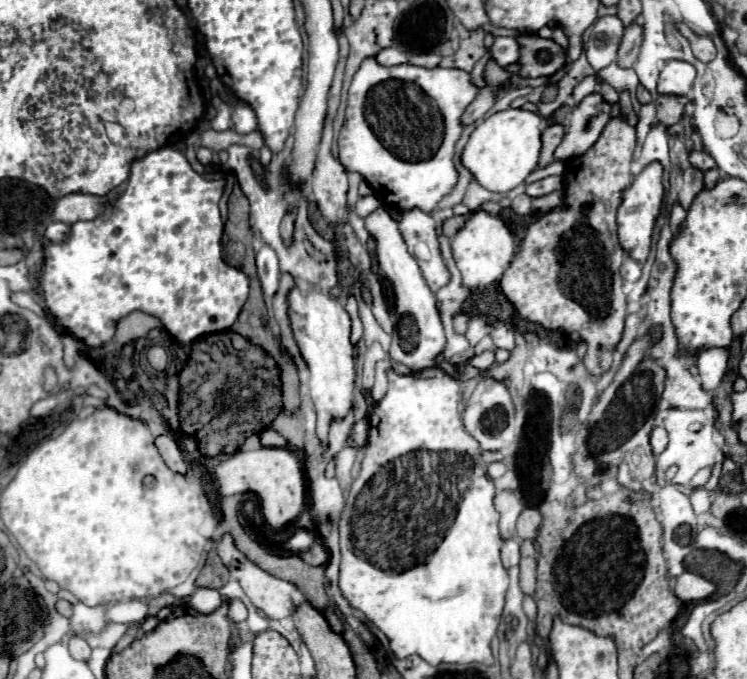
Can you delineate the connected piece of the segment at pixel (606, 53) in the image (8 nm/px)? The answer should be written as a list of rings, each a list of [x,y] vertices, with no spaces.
[[[601,17],[595,21],[591,37],[585,45],[585,55],[595,71],[601,71],[617,59],[621,37],[623,23],[619,17]]]

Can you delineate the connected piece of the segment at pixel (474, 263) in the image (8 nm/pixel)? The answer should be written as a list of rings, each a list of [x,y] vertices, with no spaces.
[[[475,211],[451,239],[451,249],[463,277],[463,287],[475,291],[475,289],[485,289],[501,279],[501,275],[515,257],[515,237],[499,215],[491,215],[487,211]]]

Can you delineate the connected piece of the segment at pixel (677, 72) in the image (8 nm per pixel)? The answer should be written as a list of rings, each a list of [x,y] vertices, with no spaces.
[[[671,59],[665,63],[663,71],[659,73],[657,91],[663,95],[687,95],[693,79],[695,79],[695,67],[687,61]]]

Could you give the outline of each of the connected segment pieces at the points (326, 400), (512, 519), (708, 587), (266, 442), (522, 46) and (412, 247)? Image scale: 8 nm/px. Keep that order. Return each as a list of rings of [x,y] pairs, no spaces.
[[[293,287],[287,295],[287,315],[289,323],[295,335],[295,341],[299,345],[299,351],[311,371],[309,379],[309,389],[311,389],[311,399],[317,409],[317,435],[325,441],[325,433],[329,429],[329,421],[333,417],[345,417],[347,411],[351,409],[351,399],[353,399],[353,389],[355,389],[355,361],[353,361],[353,343],[351,343],[351,319],[343,307],[343,303],[323,291],[309,289],[307,295],[303,295],[297,287]]]
[[[499,491],[495,497],[495,509],[501,515],[501,521],[499,521],[501,537],[503,539],[515,537],[515,523],[517,523],[521,509],[523,509],[521,501],[515,497],[513,491]]]
[[[685,571],[683,575],[677,577],[673,593],[685,603],[687,601],[703,601],[703,599],[709,599],[715,593],[715,585],[707,579],[703,579],[701,575]]]
[[[265,429],[261,433],[261,445],[263,447],[285,447],[287,441],[279,433],[275,433],[273,429]]]
[[[537,33],[517,35],[517,43],[521,77],[551,77],[567,63],[567,51],[551,39],[541,39]]]
[[[421,209],[403,211],[401,235],[407,243],[409,253],[417,259],[429,289],[437,293],[437,289],[447,285],[449,273],[441,259],[433,217],[429,213],[423,213]]]

